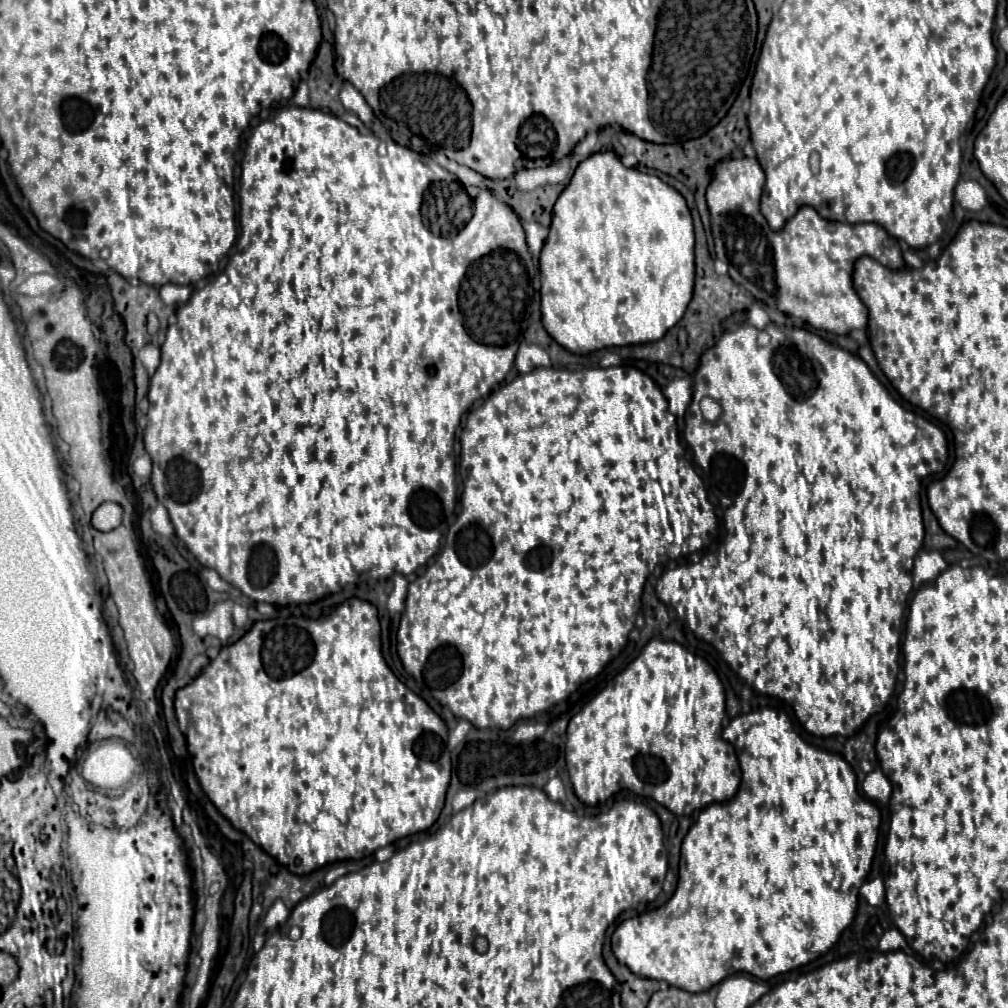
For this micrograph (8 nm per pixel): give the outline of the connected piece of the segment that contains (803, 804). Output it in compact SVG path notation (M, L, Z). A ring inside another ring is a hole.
M762 709L758 713L738 715L730 719L730 723L722 731L724 737L732 737L732 743L736 747L736 755L742 769L742 781L736 791L736 795L724 803L710 803L706 809L700 811L696 823L690 827L682 841L682 857L680 857L680 869L678 869L678 885L674 895L658 909L642 913L638 917L622 921L614 935L612 935L612 951L618 957L620 963L628 965L636 975L648 977L648 979L662 979L670 985L680 985L680 989L688 989L690 993L700 993L704 989L710 989L712 985L720 983L724 977L730 977L734 973L750 973L762 981L792 971L800 965L806 965L814 961L818 955L826 953L840 937L842 929L846 929L854 917L856 903L858 903L858 889L866 881L866 875L871 869L876 839L878 839L878 825L880 825L880 811L876 805L866 799L858 787L856 787L856 774L852 767L844 761L838 753L826 753L812 745L808 745L792 727L790 717L784 711L776 709Z

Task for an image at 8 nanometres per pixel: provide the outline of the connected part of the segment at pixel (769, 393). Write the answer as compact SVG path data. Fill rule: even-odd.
M770 323L764 331L758 331L752 325L742 325L736 331L726 331L718 337L714 347L702 353L692 383L692 403L684 413L684 439L694 453L694 461L700 467L706 489L716 491L722 509L722 539L718 549L706 553L698 563L688 563L664 571L656 583L656 595L666 605L672 605L678 613L682 609L682 619L692 629L692 633L712 643L720 651L722 659L752 689L780 697L790 703L806 731L820 737L850 737L864 725L870 715L878 713L886 705L896 685L902 633L900 617L904 615L908 593L912 591L914 557L918 555L924 539L920 483L924 477L944 469L948 459L946 437L940 427L896 403L858 355L834 347L820 335L814 335L806 329L782 329ZM760 333L768 335L768 345L760 345ZM702 397L712 397L720 403L722 415L716 423L708 423L702 417Z

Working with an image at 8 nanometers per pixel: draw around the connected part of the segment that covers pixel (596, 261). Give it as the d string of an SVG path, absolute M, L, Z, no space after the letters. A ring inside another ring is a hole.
M612 151L592 153L588 159L584 159L576 167L568 187L560 193L558 201L554 203L550 235L540 253L540 281L542 281L540 295L542 295L544 329L562 347L566 347L572 353L586 355L590 351L604 349L604 347L624 347L624 345L650 343L650 341L660 339L670 327L674 327L682 319L682 315L692 299L692 289L694 289L694 227L692 227L692 217L690 217L684 197L676 189L672 189L670 185L660 181L656 175L648 175L648 173L640 173L638 169L624 167L620 163L620 159L616 157L616 153L612 153Z

